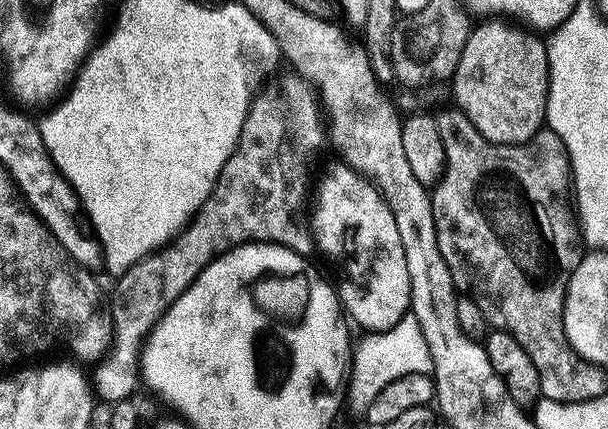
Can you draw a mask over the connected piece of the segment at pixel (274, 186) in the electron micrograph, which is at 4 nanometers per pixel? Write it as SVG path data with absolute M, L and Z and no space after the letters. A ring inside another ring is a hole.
M254 96L252 104L249 105L249 113L243 122L243 130L239 134L239 142L227 158L207 202L192 216L189 223L185 225L166 244L162 244L155 252L135 262L127 271L120 273L117 284L117 293L113 296L113 336L108 351L100 360L96 361L97 368L91 372L91 388L102 401L116 402L128 400L134 394L137 384L142 383L141 379L141 350L153 331L158 320L171 305L181 297L195 282L195 278L207 267L216 256L222 256L237 248L241 244L281 244L298 252L300 256L308 257L309 251L314 251L315 241L310 225L301 215L302 207L293 200L293 192L290 192L289 164L281 160L281 116L289 112L289 104L285 100L273 100L273 96L265 96L265 100L258 100Z

